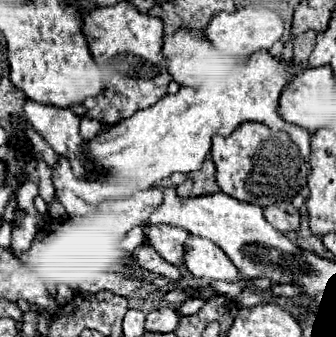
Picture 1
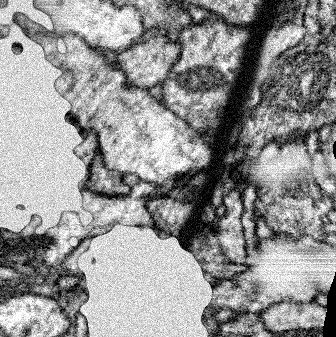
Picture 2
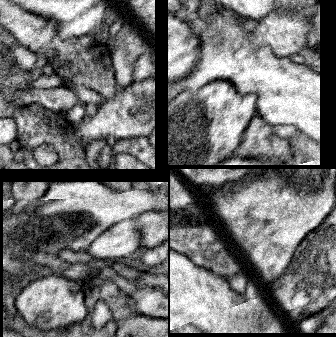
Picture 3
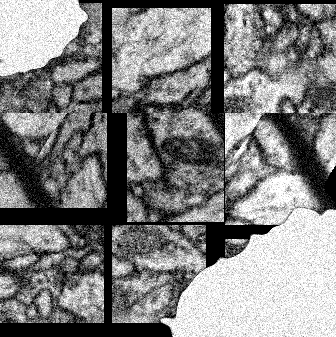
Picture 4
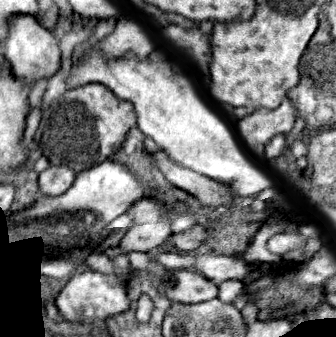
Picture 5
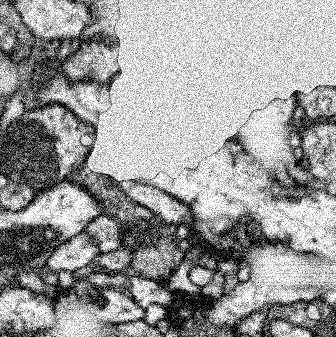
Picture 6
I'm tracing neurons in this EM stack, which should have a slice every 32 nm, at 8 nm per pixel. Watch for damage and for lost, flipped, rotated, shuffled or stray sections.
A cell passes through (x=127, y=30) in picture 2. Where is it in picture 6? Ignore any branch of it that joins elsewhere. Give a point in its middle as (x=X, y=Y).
(x=49, y=16)

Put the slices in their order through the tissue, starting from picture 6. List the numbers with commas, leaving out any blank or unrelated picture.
6, 5, 4, 3, 1, 2

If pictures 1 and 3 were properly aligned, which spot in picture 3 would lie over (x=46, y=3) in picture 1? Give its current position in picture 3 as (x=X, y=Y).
(x=263, y=190)

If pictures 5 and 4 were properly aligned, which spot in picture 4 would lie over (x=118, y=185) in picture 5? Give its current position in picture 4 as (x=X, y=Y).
(x=268, y=199)

